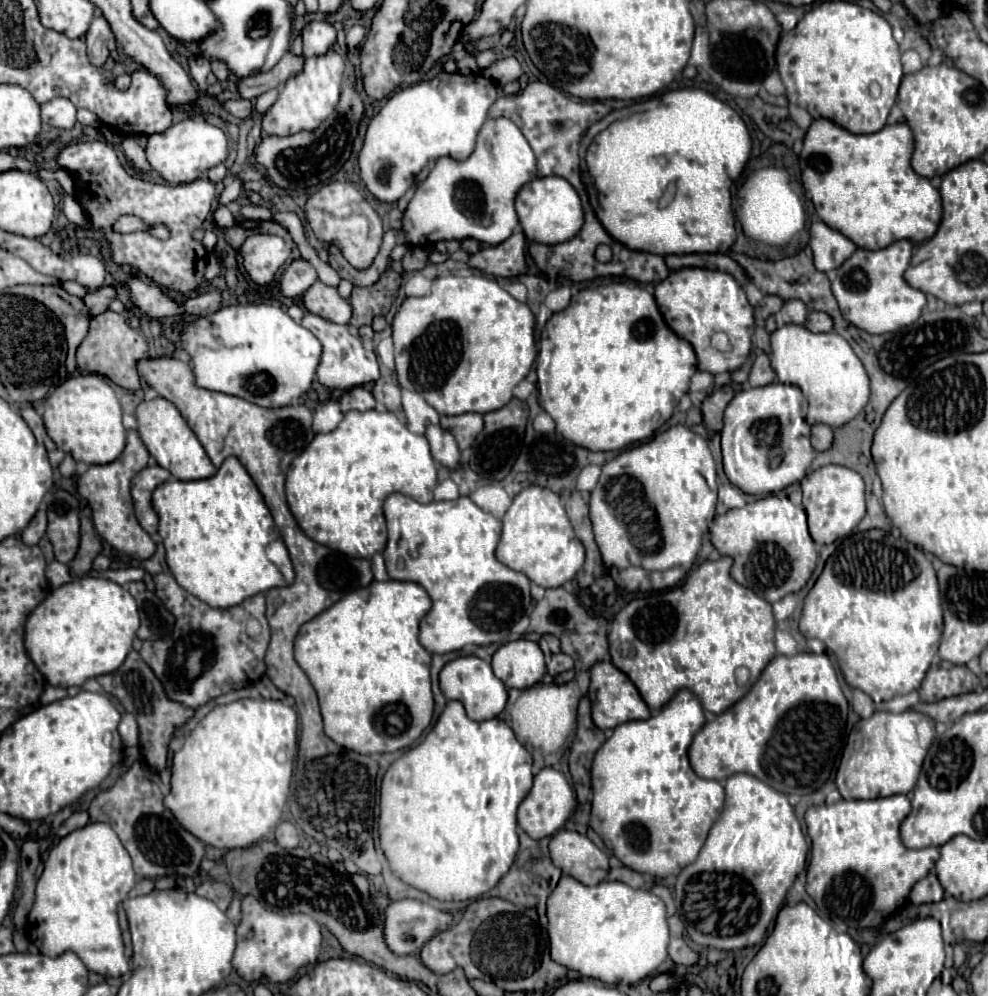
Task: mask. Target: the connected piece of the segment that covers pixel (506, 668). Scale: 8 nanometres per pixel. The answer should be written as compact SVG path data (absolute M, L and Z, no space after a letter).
M510 641L492 655L492 671L506 687L526 689L542 679L546 671L544 655L534 641Z

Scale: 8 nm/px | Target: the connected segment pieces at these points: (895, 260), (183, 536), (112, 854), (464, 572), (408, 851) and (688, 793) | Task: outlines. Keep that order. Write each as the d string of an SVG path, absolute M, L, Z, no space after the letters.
M906 239L878 251L856 249L854 255L836 269L838 279L832 281L832 293L840 305L842 317L872 335L884 335L912 325L926 305L926 295L914 287L908 287L902 277L910 263L910 257L912 243Z
M228 457L210 479L166 481L158 485L152 495L152 505L160 517L158 533L164 539L166 563L172 575L180 587L190 591L190 595L198 597L206 605L226 609L246 601L256 593L264 593L274 587L288 587L294 583L294 567L286 545L274 527L274 519L260 491L236 457Z
M88 823L86 827L72 831L70 835L62 837L60 843L50 851L42 877L38 879L36 899L28 915L28 931L32 943L40 949L40 953L50 957L56 957L64 951L74 951L90 971L104 977L122 977L130 971L130 967L128 959L124 957L124 943L116 909L122 901L122 895L128 895L134 883L136 875L132 869L132 859L108 823Z
M392 493L384 501L383 511L387 525L384 561L390 579L420 583L434 601L428 617L420 621L422 647L430 653L452 653L460 651L464 645L502 643L512 625L530 607L530 579L524 573L502 565L494 557L502 523L476 507L470 497L458 497L456 501L432 501L424 505L412 497Z
M448 701L426 739L390 765L380 789L380 845L392 871L440 901L478 899L508 873L518 851L516 809L532 787L532 755L502 719L472 721L460 701Z
M682 689L682 691L678 691L678 693L674 695L674 699L670 699L670 703L666 703L666 705L662 707L662 711L660 711L658 715L654 715L654 717L646 719L646 721L628 721L628 723L618 725L618 727L614 729L612 737L610 737L610 739L596 751L596 755L594 755L594 761L592 761L592 817L590 817L590 827L598 831L598 835L604 839L606 847L610 847L610 849L614 851L614 855L616 855L626 867L630 867L630 869L634 869L634 871L638 871L638 873L650 873L650 875L654 875L654 877L678 875L678 873L682 871L682 867L690 865L690 863L696 859L700 847L702 847L704 841L706 841L706 835L708 835L712 823L716 821L716 817L718 817L720 811L722 811L722 805L724 805L722 785L720 785L718 781L710 781L710 779L698 777L698 775L692 771L690 763L688 763L688 747L690 747L690 743L692 743L692 737L696 735L696 731L698 731L702 725L704 725L704 711L702 711L702 705L700 705L698 697L696 697L692 691Z

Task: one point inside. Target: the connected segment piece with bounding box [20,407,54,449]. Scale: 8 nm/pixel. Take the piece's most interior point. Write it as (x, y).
(34, 421)

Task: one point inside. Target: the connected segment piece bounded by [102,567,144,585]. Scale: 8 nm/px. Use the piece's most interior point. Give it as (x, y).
(123, 576)

